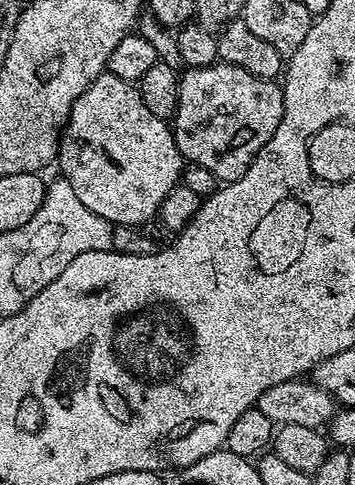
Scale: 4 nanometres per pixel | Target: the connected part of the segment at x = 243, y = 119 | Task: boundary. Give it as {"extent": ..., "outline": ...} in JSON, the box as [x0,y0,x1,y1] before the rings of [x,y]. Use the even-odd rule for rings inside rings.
{"extent":[175,61,283,184],"outline":[[[222,61],[211,67],[192,67],[179,76],[175,144],[187,163],[209,169],[224,184],[236,183],[269,137],[277,133],[282,116],[283,89],[276,80],[253,77],[253,73]]]}

